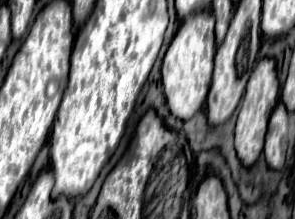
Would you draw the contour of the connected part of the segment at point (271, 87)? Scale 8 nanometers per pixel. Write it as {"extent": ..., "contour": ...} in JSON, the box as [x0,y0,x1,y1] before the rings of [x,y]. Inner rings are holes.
{"extent":[235,57,279,167],"contour":[[[265,57],[265,59],[255,63],[255,67],[249,75],[247,89],[245,89],[243,103],[241,103],[241,111],[239,111],[237,125],[235,125],[235,149],[237,149],[237,157],[241,159],[241,163],[245,167],[253,165],[263,151],[267,121],[269,121],[273,107],[277,105],[277,97],[279,97],[279,79],[277,79],[277,69],[275,69],[275,59]]]}

